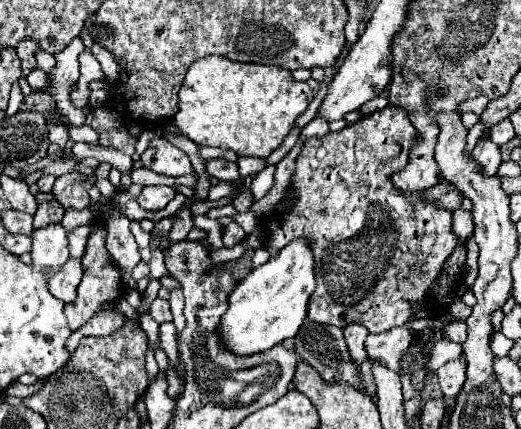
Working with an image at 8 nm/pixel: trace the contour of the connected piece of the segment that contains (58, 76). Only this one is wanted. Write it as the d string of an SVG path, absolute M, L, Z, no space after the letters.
M77 36L65 50L53 54L57 64L55 64L55 70L47 72L47 88L45 92L53 96L59 112L67 118L67 122L71 126L83 126L85 124L85 112L75 108L69 94L73 90L73 84L75 80L79 78L79 64L77 64L77 56L79 52L83 50L83 44L81 44L81 38Z

